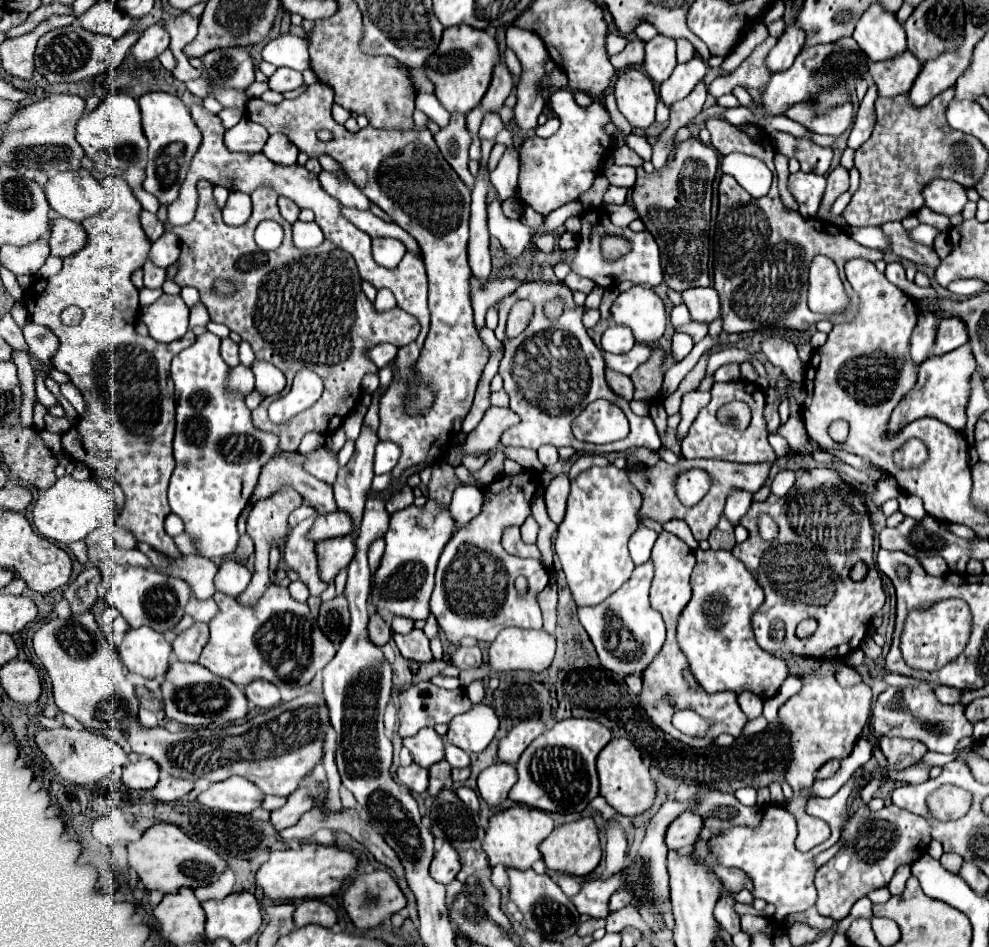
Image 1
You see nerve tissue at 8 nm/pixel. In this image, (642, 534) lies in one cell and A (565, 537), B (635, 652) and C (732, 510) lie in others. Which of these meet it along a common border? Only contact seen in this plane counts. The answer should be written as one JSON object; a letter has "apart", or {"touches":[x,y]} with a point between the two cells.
{"A":{"touches":[628,547]},"B":{"touches":[642,563]},"C":"apart"}

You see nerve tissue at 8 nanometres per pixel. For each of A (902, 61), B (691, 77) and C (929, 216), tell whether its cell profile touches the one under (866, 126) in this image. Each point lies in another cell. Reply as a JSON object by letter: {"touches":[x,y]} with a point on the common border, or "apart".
{"A":{"touches":[876,87]},"B":"apart","C":"apart"}

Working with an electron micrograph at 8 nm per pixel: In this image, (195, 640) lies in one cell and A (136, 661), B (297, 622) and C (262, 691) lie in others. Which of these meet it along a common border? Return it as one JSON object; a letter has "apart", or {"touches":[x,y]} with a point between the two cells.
{"A":{"touches":[172,650]},"B":{"touches":[205,644]},"C":"apart"}

